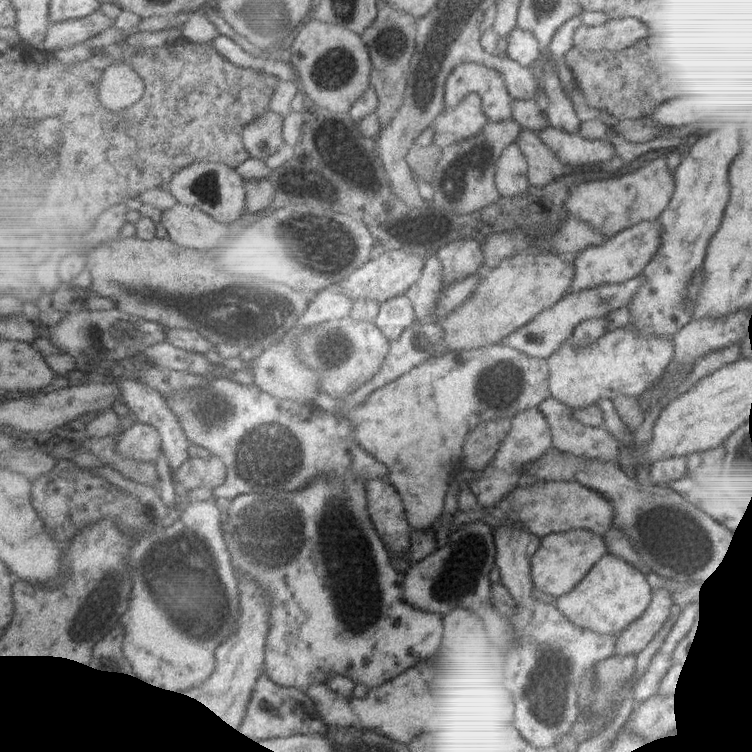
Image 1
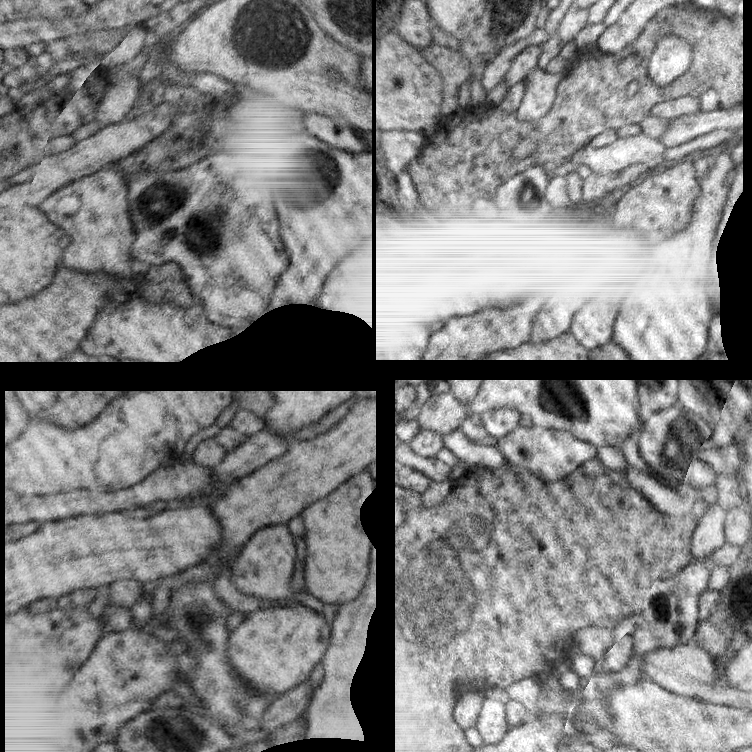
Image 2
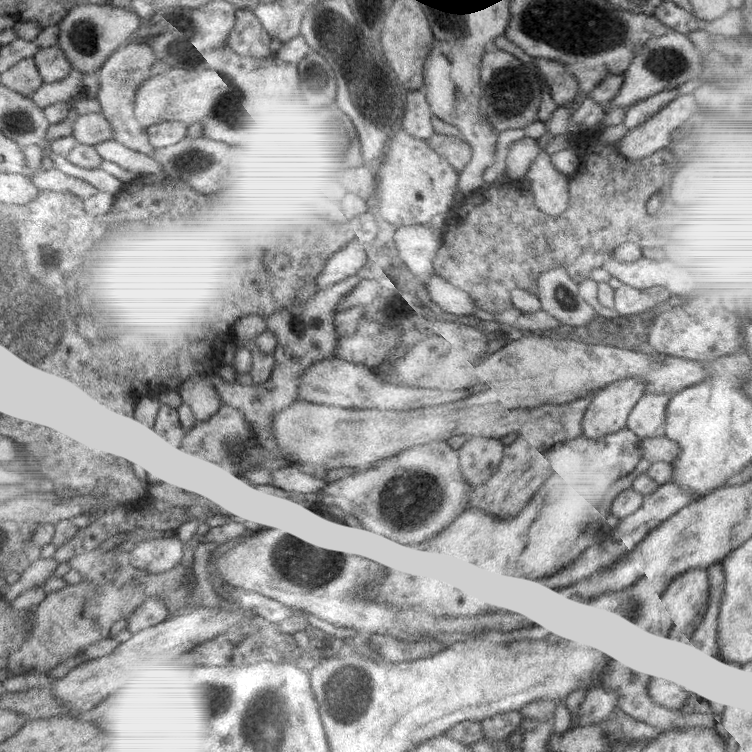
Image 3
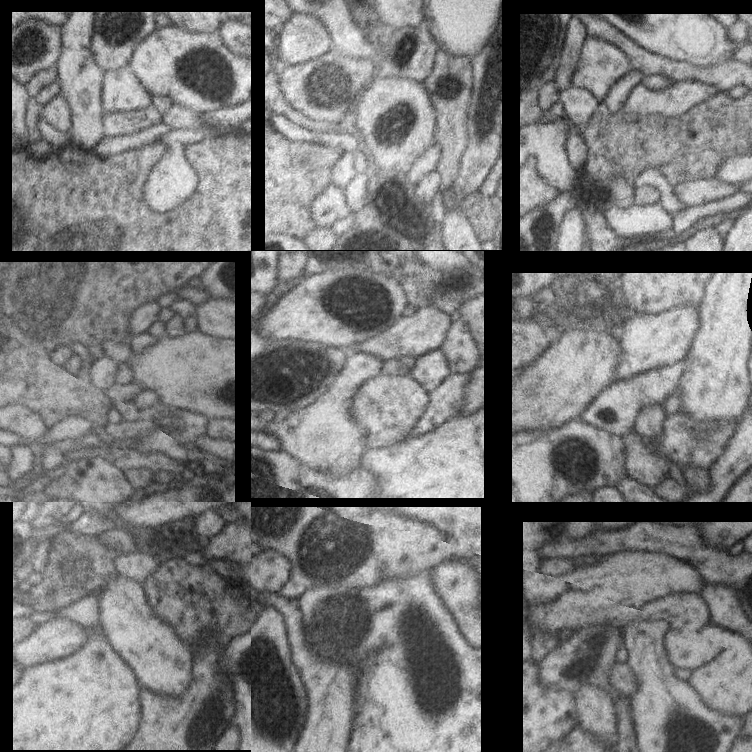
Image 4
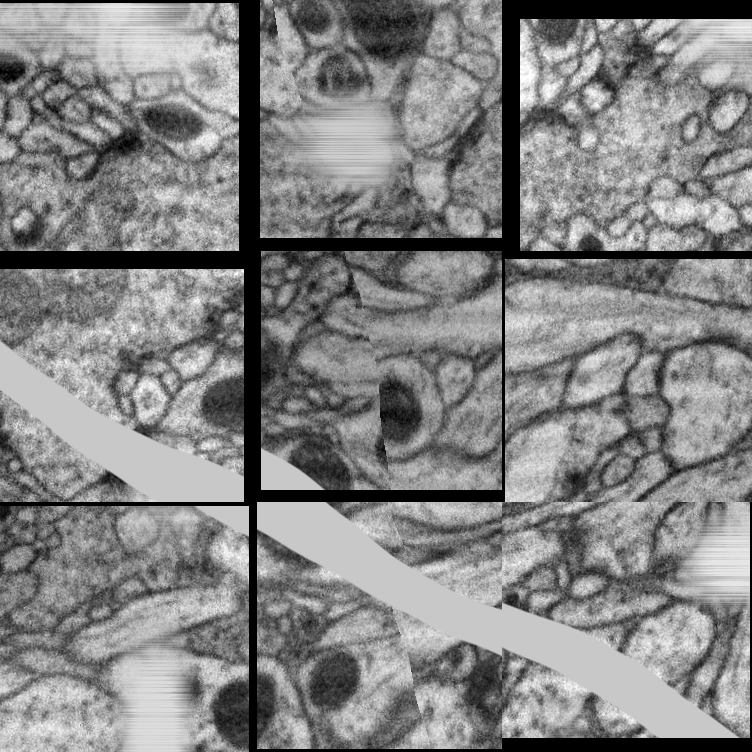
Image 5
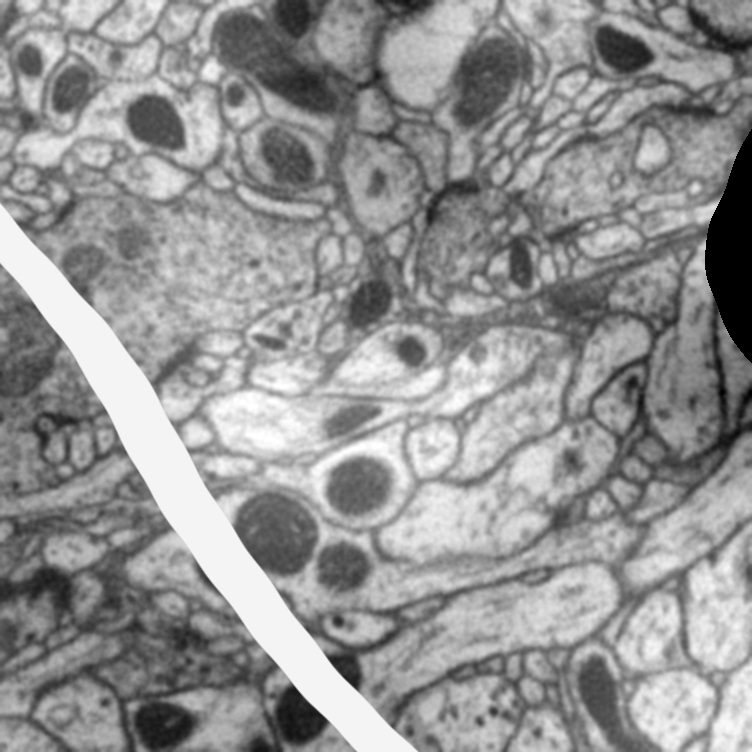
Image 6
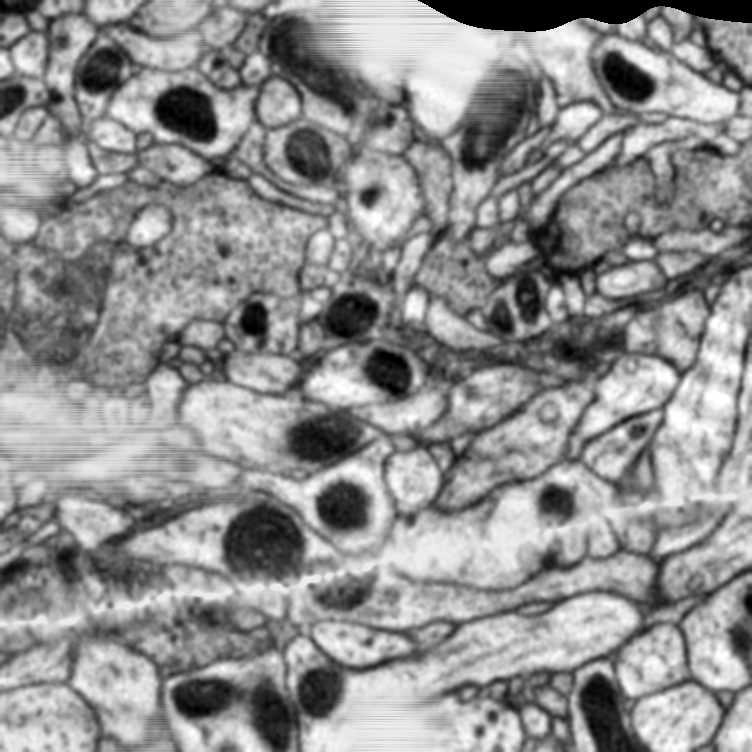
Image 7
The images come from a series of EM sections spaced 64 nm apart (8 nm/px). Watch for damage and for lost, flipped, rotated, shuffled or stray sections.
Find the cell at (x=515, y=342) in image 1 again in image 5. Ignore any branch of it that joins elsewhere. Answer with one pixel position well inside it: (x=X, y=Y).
(x=642, y=381)

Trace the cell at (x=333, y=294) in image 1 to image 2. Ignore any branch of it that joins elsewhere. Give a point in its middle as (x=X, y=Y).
(x=361, y=7)

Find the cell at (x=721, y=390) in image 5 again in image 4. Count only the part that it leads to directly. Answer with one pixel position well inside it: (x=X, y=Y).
(x=716, y=385)

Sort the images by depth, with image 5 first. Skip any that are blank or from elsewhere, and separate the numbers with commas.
5, 3, 2, 6, 7, 4, 1

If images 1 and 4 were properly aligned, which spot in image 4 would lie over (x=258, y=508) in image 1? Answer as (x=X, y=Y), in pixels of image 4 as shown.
(x=325, y=600)

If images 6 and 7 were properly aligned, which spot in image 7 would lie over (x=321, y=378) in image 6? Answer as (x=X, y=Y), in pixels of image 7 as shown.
(x=305, y=386)

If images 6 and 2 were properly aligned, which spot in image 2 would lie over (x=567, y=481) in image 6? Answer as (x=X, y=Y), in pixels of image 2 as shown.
(x=176, y=427)

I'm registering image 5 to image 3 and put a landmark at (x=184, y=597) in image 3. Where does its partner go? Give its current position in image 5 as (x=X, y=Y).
(x=162, y=573)

